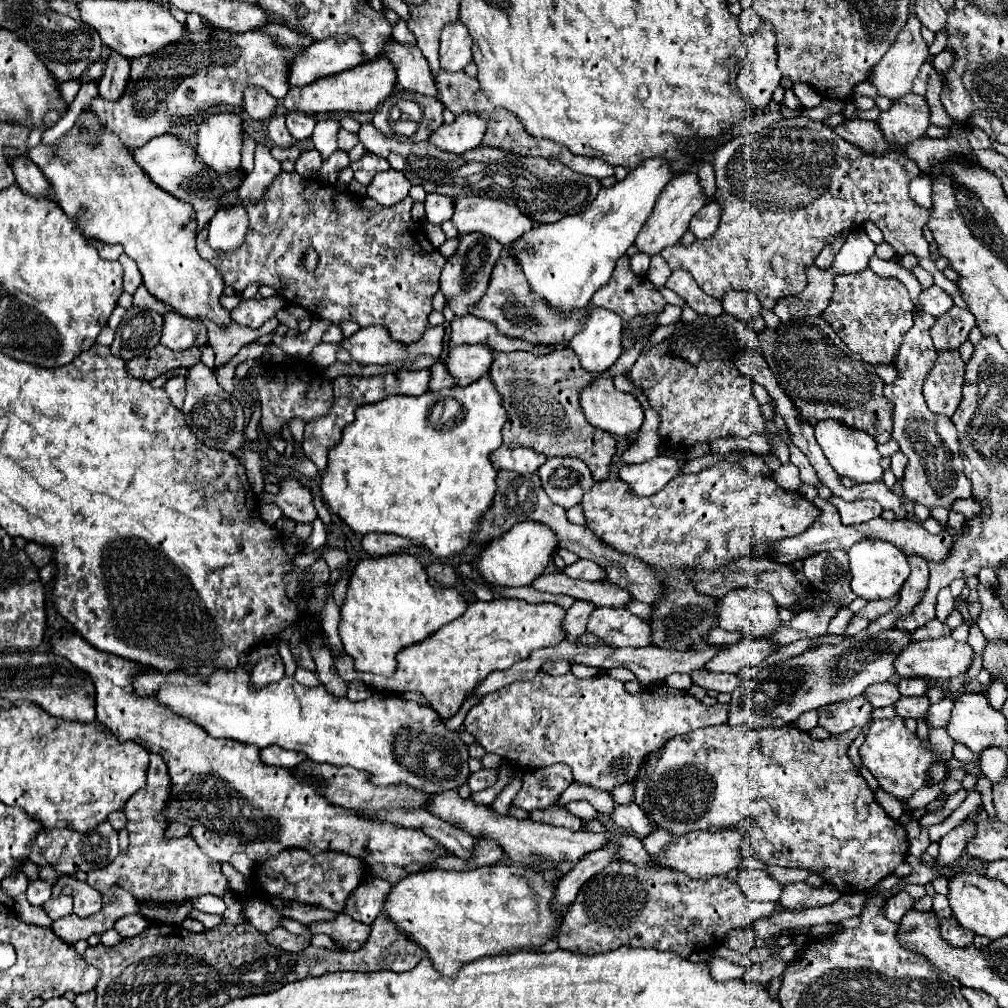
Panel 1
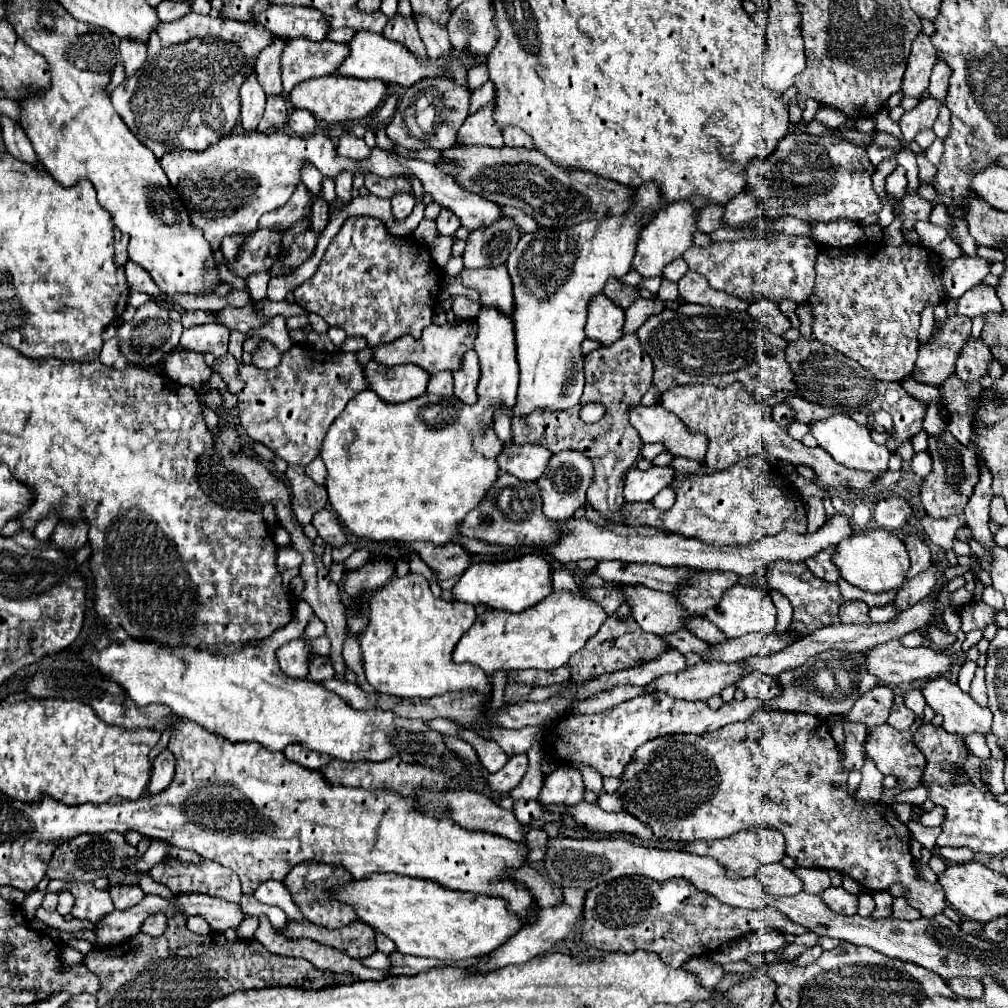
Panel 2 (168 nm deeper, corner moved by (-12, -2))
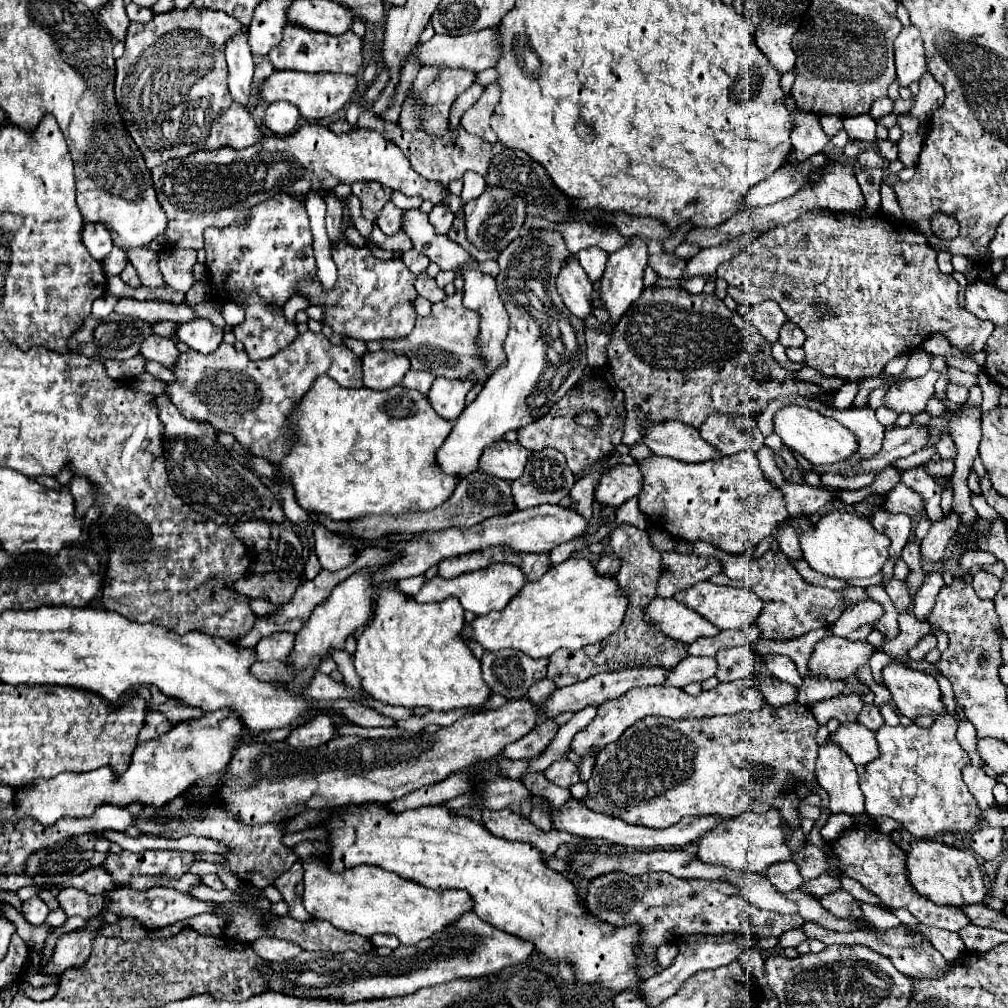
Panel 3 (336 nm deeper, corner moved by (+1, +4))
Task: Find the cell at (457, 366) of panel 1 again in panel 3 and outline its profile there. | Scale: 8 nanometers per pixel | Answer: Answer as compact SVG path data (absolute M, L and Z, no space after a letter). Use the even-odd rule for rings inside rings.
M435 378L431 390L427 392L427 400L441 418L455 420L465 410L465 396L471 390L471 386L471 382Z

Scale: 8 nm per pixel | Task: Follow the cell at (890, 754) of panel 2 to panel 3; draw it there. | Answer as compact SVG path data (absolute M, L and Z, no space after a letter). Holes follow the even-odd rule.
M845 722L839 724L839 728L829 736L831 742L835 742L853 764L865 766L867 762L875 760L879 756L879 746L875 742L875 732L867 730L865 726L857 722Z

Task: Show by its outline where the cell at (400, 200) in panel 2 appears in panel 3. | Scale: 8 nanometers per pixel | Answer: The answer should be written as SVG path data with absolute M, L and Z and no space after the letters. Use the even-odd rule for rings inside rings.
M387 202L387 206L383 208L379 220L377 220L377 226L381 228L381 232L385 236L393 236L395 232L399 232L399 222L401 222L401 210L393 204L393 202Z

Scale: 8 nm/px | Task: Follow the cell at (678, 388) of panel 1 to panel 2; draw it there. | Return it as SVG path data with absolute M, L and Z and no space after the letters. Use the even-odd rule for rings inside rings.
M734 382L728 388L718 388L714 384L672 386L662 394L660 404L666 410L674 412L686 424L690 432L704 434L708 438L708 466L710 468L724 470L746 456L754 456L766 450L778 460L810 466L824 486L844 486L854 492L862 492L862 490L868 490L872 482L878 478L878 474L856 472L856 470L844 468L842 464L836 464L832 456L828 456L828 452L820 446L806 448L802 442L790 438L788 432L772 420L772 408L768 408L768 404L758 402L752 396L752 392L748 392L744 384L740 382Z

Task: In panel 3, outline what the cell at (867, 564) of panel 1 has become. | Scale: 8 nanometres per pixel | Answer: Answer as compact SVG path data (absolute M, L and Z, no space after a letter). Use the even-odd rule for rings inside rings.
M831 510L823 514L815 522L813 532L799 534L799 546L805 562L813 570L843 580L857 576L873 576L881 572L889 556L889 538L877 532L867 518L861 518L847 510Z

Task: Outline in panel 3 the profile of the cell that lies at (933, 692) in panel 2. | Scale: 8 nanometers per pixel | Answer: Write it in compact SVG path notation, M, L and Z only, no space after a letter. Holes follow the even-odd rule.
M891 662L881 670L881 678L903 716L915 718L919 714L947 714L937 680L931 674L909 670L903 664Z

